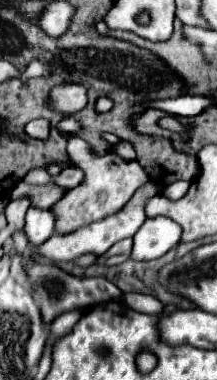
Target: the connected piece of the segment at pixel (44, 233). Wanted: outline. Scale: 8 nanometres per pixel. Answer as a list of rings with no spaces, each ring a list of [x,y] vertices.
[[[31,205],[27,209],[23,229],[29,237],[29,243],[39,247],[39,243],[45,243],[55,233],[55,213],[51,209],[39,209]]]

